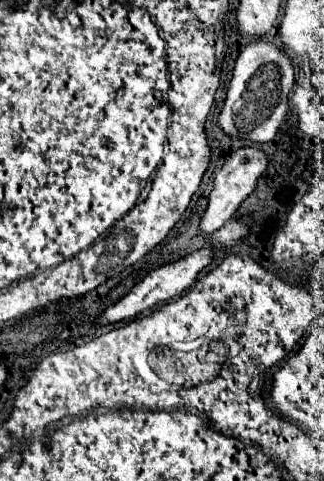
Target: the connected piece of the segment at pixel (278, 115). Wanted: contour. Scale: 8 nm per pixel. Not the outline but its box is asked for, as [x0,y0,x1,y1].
[219,40,295,142]

